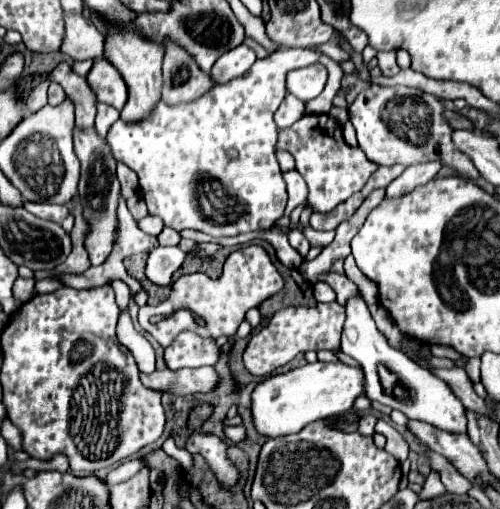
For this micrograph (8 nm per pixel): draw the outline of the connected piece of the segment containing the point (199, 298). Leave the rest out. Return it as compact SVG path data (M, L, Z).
M248 245L248 247L240 247L226 259L224 273L218 279L210 279L204 273L182 275L178 281L174 281L172 293L164 303L156 306L148 305L148 319L152 323L156 323L156 321L172 315L178 309L188 309L194 315L200 315L206 319L210 337L214 337L214 339L218 339L222 335L232 337L236 333L238 325L244 321L246 311L258 307L268 297L276 295L282 287L284 287L284 279L272 265L268 253L260 245Z

